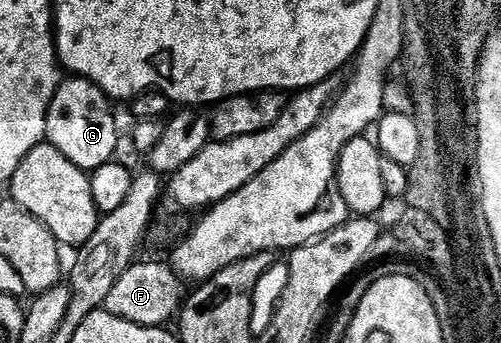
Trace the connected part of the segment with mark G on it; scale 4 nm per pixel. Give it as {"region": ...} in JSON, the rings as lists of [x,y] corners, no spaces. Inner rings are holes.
{"region":[[[66,78],[59,84],[52,102],[51,110],[64,110],[66,130],[72,136],[54,136],[48,142],[68,158],[77,168],[89,174],[94,169],[111,163],[115,159],[114,151],[118,148],[118,120],[114,117],[115,105],[100,86],[90,80]]]}

